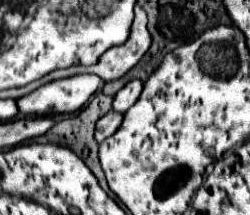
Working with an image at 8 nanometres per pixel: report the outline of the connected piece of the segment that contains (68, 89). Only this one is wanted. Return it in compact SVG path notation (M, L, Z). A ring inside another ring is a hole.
M77 74L63 80L53 80L33 90L31 94L17 100L19 112L49 116L49 114L71 114L83 108L83 104L99 90L101 78L95 74Z

